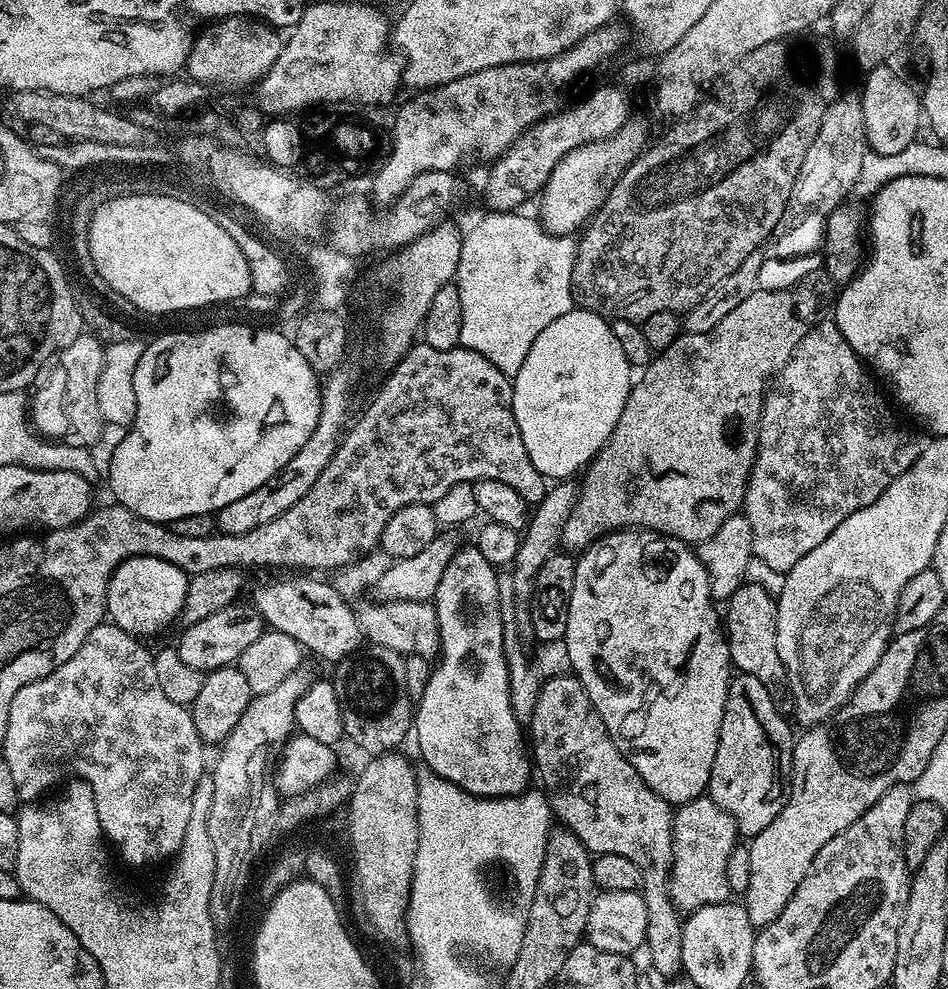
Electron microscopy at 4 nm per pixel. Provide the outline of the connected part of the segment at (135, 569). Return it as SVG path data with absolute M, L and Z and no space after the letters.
M135 556L114 574L108 583L108 607L106 616L132 636L145 638L163 630L167 624L176 624L182 606L186 602L189 577L178 566L153 556Z

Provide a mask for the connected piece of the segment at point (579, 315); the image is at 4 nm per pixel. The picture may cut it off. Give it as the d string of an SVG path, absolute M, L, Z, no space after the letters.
M576 306L571 312L562 314L562 318L554 318L554 322L534 338L526 360L512 380L512 413L518 422L518 430L522 430L522 442L526 442L530 462L534 462L545 478L553 481L575 477L576 471L579 473L592 463L600 447L610 438L614 426L618 426L622 406L626 406L633 383L634 369L626 354L622 354L622 346L618 346L618 338L614 338L612 325L605 317Z

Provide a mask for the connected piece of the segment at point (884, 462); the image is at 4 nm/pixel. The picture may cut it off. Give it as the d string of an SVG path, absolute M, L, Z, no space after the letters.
M817 322L764 394L756 460L744 490L742 516L750 522L753 557L773 570L789 572L798 558L806 558L814 546L826 542L850 514L870 506L920 457L921 445L900 425L868 375L861 357L842 338L842 330L834 322Z

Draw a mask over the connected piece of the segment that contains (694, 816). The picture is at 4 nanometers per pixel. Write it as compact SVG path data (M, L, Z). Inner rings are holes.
M705 794L679 805L672 818L672 869L668 893L681 913L697 912L702 906L723 904L730 893L726 886L726 861L738 846L734 818Z

